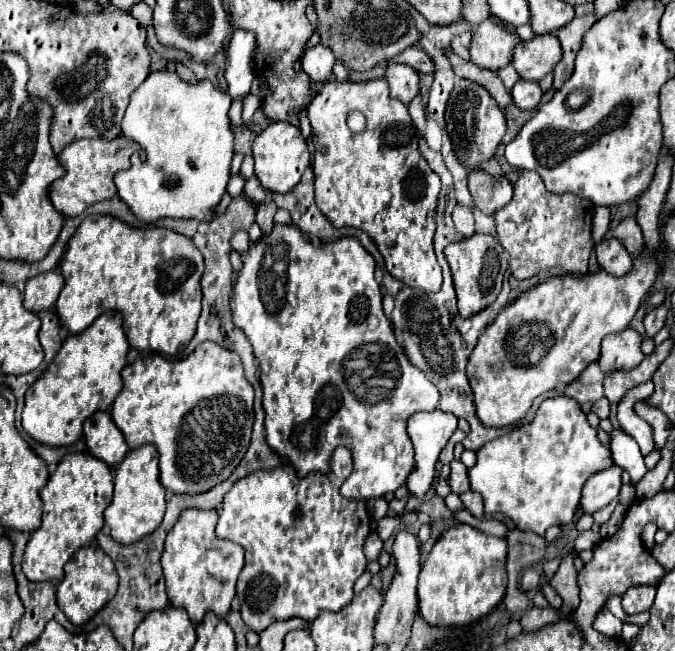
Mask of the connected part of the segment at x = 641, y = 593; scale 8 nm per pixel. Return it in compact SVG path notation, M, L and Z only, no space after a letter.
M641 585L641 587L631 587L625 591L623 597L623 609L625 613L641 613L647 611L653 605L655 599L655 587L653 585Z

